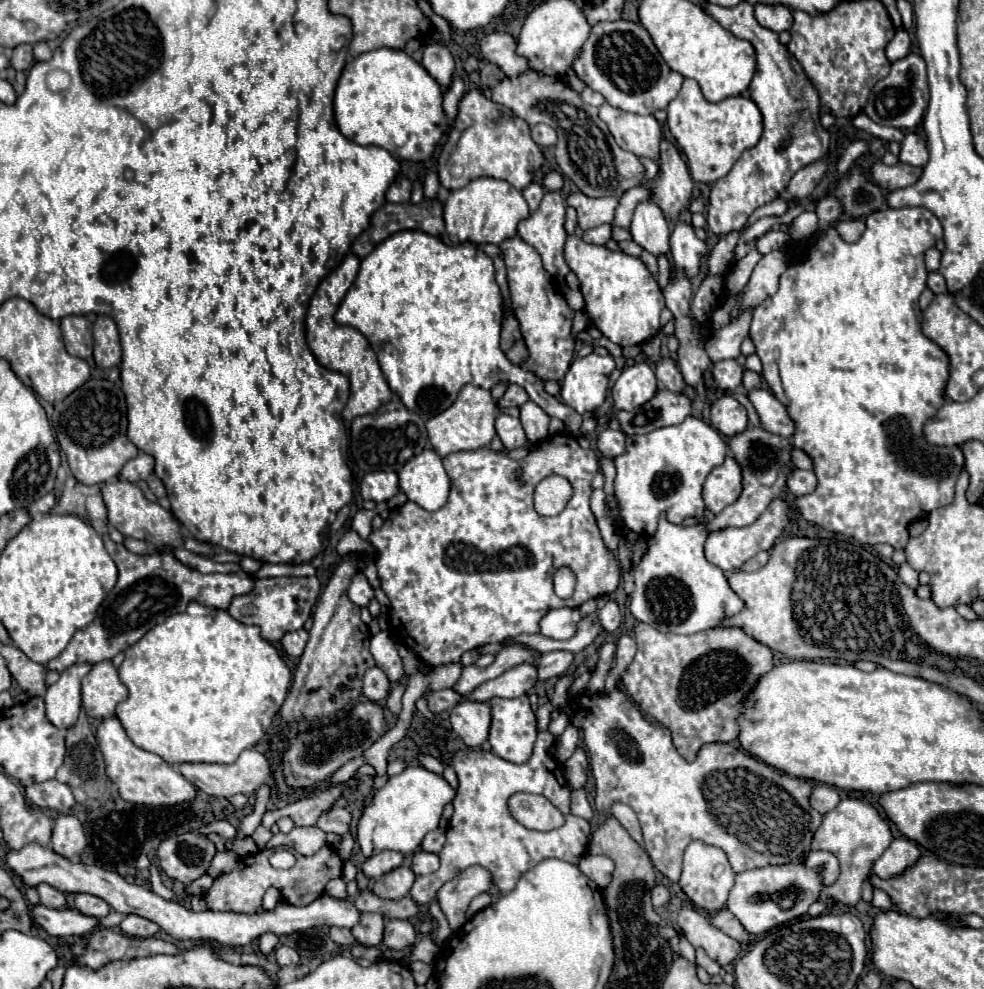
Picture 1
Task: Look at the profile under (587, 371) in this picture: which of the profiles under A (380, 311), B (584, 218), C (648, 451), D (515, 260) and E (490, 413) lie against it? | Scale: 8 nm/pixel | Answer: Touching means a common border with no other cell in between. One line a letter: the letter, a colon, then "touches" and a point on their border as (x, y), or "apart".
A: touches (570, 407)
B: apart
C: apart
D: touches (567, 369)
E: apart

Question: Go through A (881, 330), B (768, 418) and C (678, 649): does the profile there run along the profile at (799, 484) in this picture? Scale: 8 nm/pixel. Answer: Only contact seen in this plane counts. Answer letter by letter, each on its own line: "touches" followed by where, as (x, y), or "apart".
A: touches (815, 487)
B: apart
C: apart

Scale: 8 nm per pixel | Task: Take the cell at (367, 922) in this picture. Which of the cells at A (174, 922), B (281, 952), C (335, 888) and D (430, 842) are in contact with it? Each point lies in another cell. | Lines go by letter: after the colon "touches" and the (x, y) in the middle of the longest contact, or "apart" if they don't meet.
A: touches (357, 921)
B: apart
C: apart
D: apart

